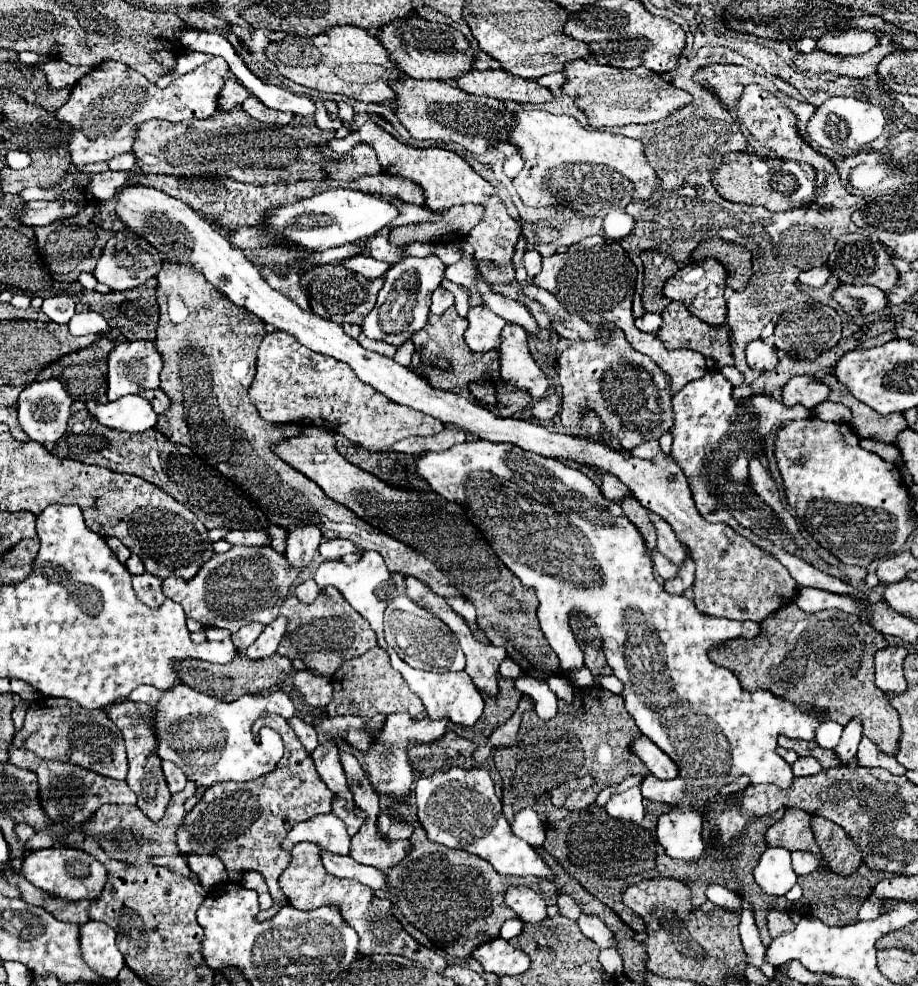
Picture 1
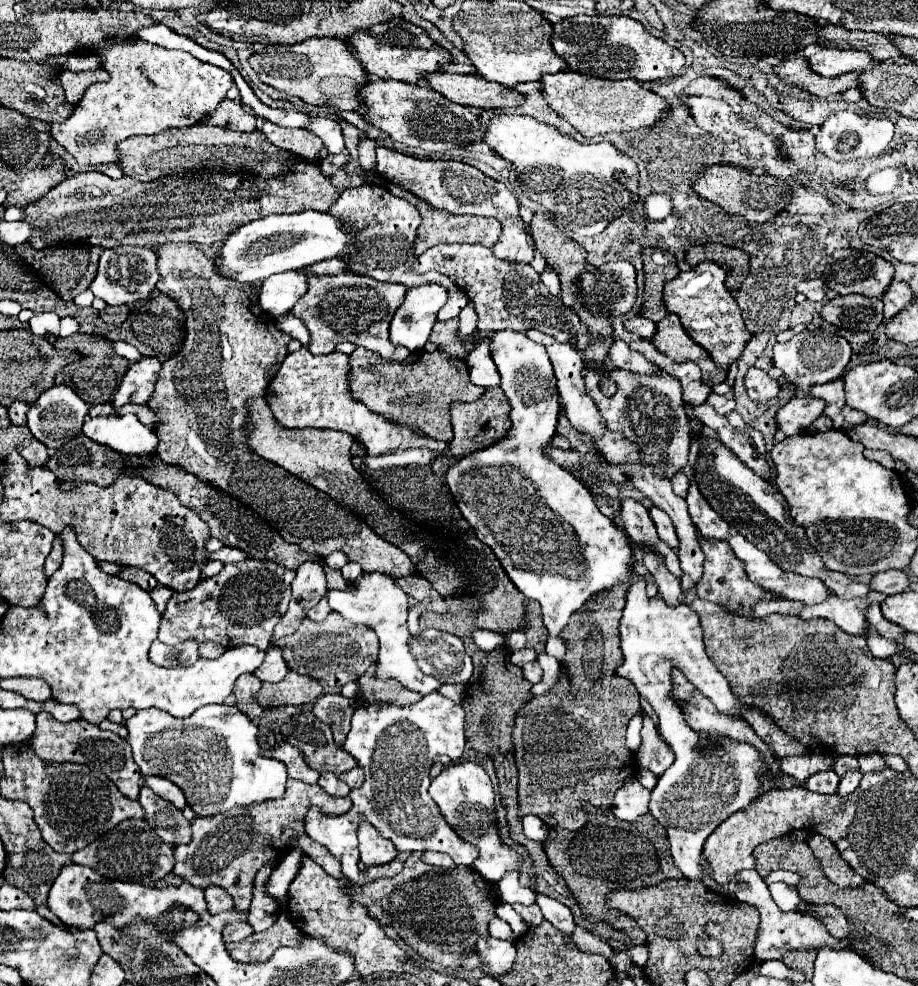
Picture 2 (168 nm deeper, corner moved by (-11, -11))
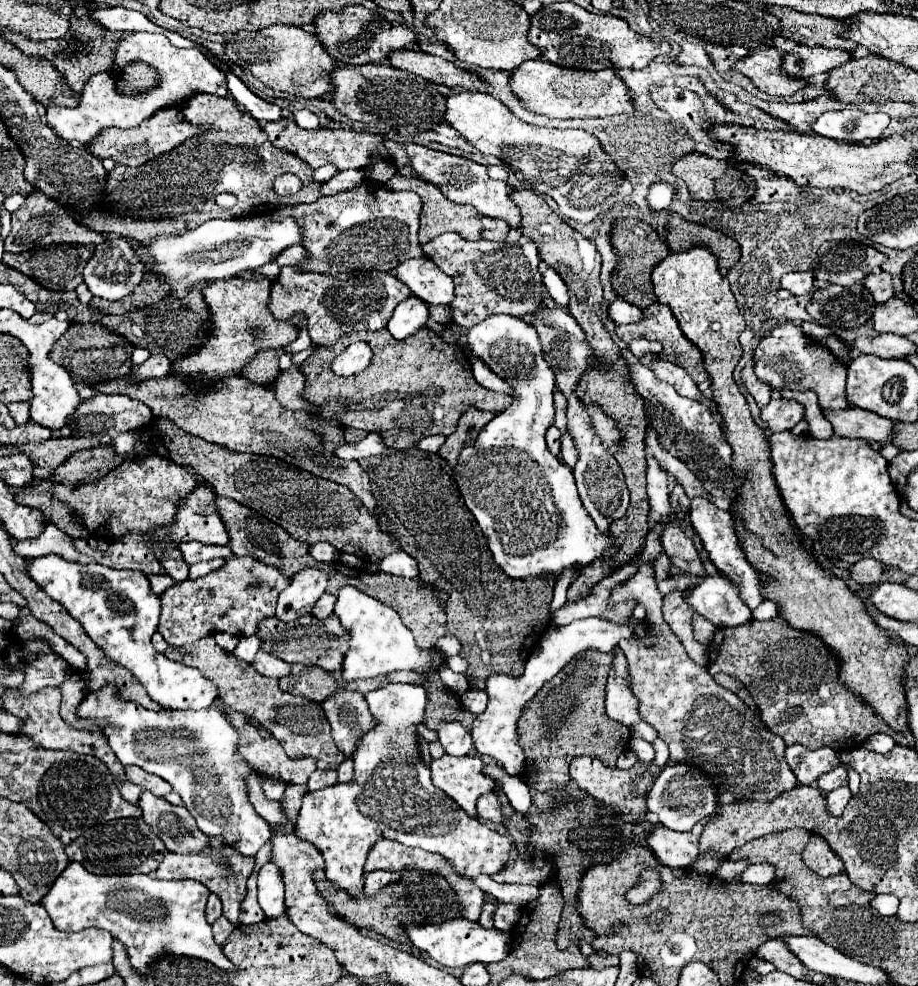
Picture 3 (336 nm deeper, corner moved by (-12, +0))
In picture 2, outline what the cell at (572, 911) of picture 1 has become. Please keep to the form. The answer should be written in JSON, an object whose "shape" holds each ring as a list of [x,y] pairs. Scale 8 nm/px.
{"shape":[[[580,926],[574,930],[572,940],[574,940],[576,946],[578,946],[580,950],[584,950],[584,952],[592,952],[592,954],[598,952],[598,954],[604,956],[604,958],[610,958],[610,956],[612,956],[612,948],[610,948],[604,940],[600,940],[598,936],[594,936],[592,932],[588,932],[588,930],[580,928]]]}

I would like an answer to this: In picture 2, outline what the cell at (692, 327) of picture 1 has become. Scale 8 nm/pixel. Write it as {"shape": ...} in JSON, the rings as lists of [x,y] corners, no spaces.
{"shape":[[[668,314],[664,320],[656,324],[656,334],[650,338],[650,342],[666,356],[670,356],[676,362],[694,362],[702,370],[702,382],[708,386],[720,384],[726,380],[726,372],[716,368],[712,364],[712,358],[706,354],[704,348],[700,348],[694,340],[688,338],[684,332],[680,318],[674,314]]]}

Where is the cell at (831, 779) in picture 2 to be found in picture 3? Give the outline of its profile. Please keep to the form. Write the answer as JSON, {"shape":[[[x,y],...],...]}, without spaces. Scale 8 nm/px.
{"shape":[[[839,765],[837,769],[831,769],[829,773],[823,773],[819,779],[817,779],[817,787],[823,789],[825,793],[841,787],[841,785],[847,785],[847,771],[843,765]]]}

